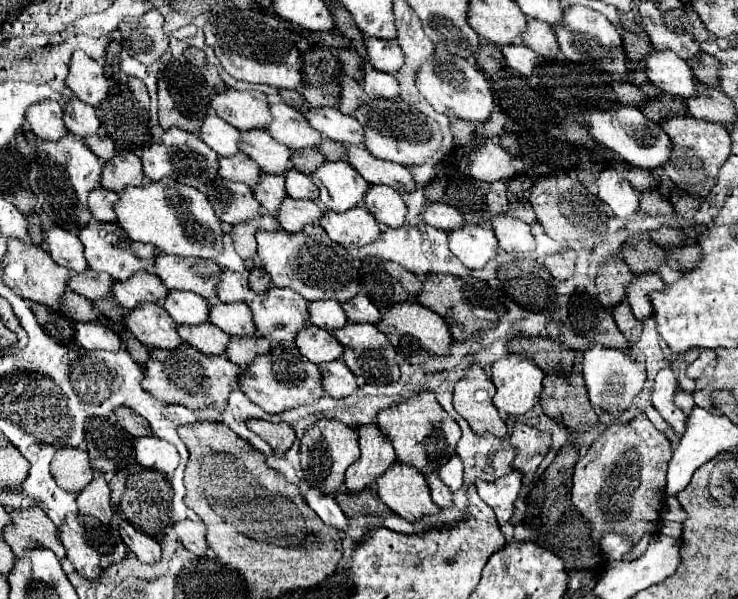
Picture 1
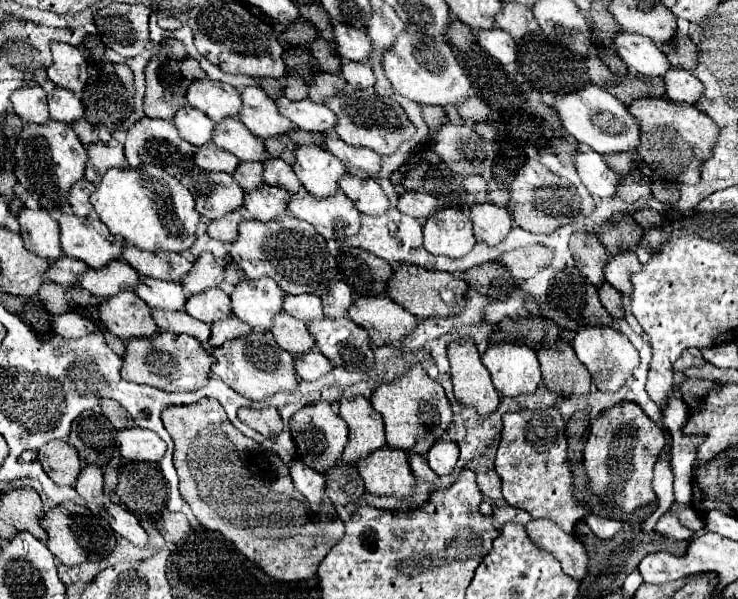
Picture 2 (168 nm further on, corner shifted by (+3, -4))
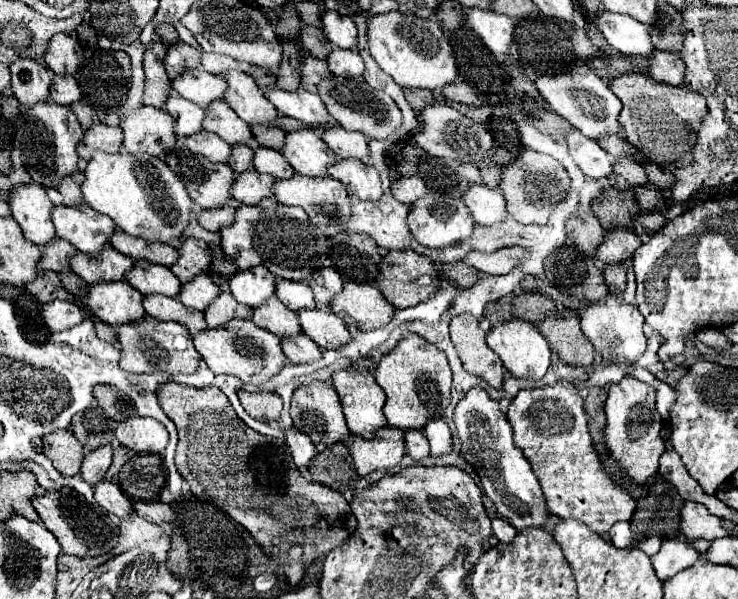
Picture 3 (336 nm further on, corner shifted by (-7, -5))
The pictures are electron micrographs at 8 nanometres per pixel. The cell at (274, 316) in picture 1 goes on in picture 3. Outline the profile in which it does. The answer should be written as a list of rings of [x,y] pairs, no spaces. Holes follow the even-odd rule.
[[[250,267],[250,271],[236,271],[228,283],[232,295],[248,307],[258,307],[274,295],[274,275],[266,267]]]

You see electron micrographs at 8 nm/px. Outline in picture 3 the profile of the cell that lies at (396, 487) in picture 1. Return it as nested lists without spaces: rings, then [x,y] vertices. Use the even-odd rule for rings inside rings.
[[[384,425],[378,429],[374,439],[362,439],[358,435],[350,435],[350,455],[354,459],[358,475],[366,475],[374,469],[390,469],[402,461],[404,449],[404,433],[398,427]]]

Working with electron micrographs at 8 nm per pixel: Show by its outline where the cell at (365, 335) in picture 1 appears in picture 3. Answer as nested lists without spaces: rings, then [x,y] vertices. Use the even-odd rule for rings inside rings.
[[[302,309],[296,311],[302,333],[308,335],[322,349],[338,349],[350,341],[350,331],[344,321],[332,311],[322,309]]]

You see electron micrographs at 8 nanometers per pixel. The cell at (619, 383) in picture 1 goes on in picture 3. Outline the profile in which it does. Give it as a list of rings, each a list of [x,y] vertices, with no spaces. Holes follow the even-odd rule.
[[[608,293],[604,299],[600,301],[592,301],[586,303],[584,309],[580,311],[582,317],[582,331],[584,335],[592,341],[592,345],[602,353],[602,357],[606,361],[626,361],[626,363],[634,363],[646,349],[646,337],[642,333],[642,315],[640,311],[622,301],[622,297],[616,297],[612,293]],[[606,351],[606,353],[604,353]]]

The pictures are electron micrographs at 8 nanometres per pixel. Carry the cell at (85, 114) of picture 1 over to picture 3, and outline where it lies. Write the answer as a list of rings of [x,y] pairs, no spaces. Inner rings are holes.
[[[54,75],[52,83],[50,83],[50,97],[54,103],[60,103],[60,105],[72,105],[76,101],[80,101],[80,89],[78,89],[78,83],[74,77],[70,75]]]

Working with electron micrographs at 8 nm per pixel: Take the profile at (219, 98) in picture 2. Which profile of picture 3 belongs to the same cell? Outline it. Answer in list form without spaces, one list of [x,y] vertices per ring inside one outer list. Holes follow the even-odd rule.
[[[194,69],[194,71],[182,71],[178,77],[174,77],[172,89],[176,89],[178,95],[182,95],[184,99],[206,109],[214,99],[224,97],[226,81],[220,75]]]

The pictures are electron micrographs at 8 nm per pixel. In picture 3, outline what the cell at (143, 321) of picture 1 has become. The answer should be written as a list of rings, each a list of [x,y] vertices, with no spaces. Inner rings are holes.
[[[126,281],[90,285],[86,293],[86,305],[100,321],[114,327],[122,323],[138,323],[144,319],[142,295]]]

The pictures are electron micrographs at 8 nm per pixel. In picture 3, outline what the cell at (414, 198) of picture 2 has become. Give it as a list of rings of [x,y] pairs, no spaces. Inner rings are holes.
[[[418,175],[400,177],[390,185],[390,189],[392,189],[394,199],[398,199],[400,203],[406,203],[406,205],[412,205],[416,199],[420,199],[428,193],[424,181]]]

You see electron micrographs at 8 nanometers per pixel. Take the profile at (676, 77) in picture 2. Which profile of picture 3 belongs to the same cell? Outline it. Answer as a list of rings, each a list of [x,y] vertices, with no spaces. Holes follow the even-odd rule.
[[[654,51],[654,55],[650,55],[648,59],[648,75],[656,81],[664,81],[670,83],[674,87],[682,87],[684,85],[684,63],[680,59],[678,53],[670,53],[670,51]]]

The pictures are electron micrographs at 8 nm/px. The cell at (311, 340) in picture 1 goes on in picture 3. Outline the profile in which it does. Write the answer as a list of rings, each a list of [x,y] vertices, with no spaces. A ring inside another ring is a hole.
[[[278,297],[266,299],[266,303],[262,307],[252,309],[252,321],[258,327],[264,327],[278,337],[294,337],[294,335],[302,333],[298,315],[294,311],[290,311],[288,307],[284,307],[284,303]]]

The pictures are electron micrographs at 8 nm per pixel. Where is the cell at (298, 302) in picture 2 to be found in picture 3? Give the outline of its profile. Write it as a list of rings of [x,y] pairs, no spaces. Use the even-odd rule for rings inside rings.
[[[276,277],[276,297],[292,311],[314,309],[314,295],[306,283],[290,283]]]

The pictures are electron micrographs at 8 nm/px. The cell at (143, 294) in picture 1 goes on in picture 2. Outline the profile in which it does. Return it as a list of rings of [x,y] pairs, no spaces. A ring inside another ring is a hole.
[[[114,260],[104,270],[90,268],[80,278],[80,284],[94,296],[110,298],[122,290],[136,290],[140,284],[140,274],[132,270],[132,266],[128,266],[124,260]]]

